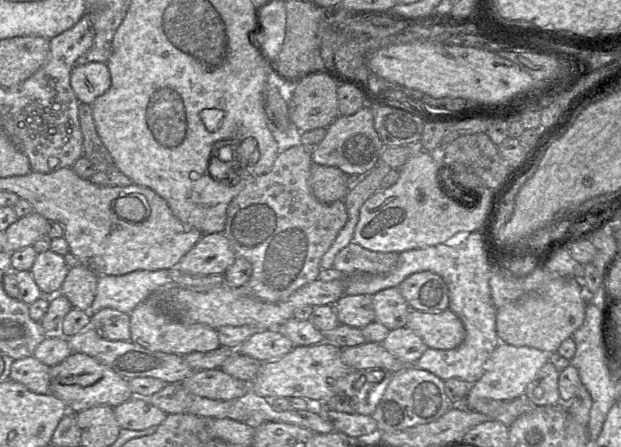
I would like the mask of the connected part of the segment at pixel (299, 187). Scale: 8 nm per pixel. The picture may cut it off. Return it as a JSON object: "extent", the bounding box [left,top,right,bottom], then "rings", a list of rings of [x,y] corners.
{"extent":[223,144,348,302],"rings":[[[302,144],[281,150],[268,173],[247,176],[247,186],[227,208],[223,233],[236,256],[243,257],[251,263],[253,271],[246,287],[253,297],[264,302],[284,301],[300,287],[318,279],[321,258],[348,220],[344,200],[322,203],[313,195],[310,186],[310,170],[313,164],[311,152]]]}

